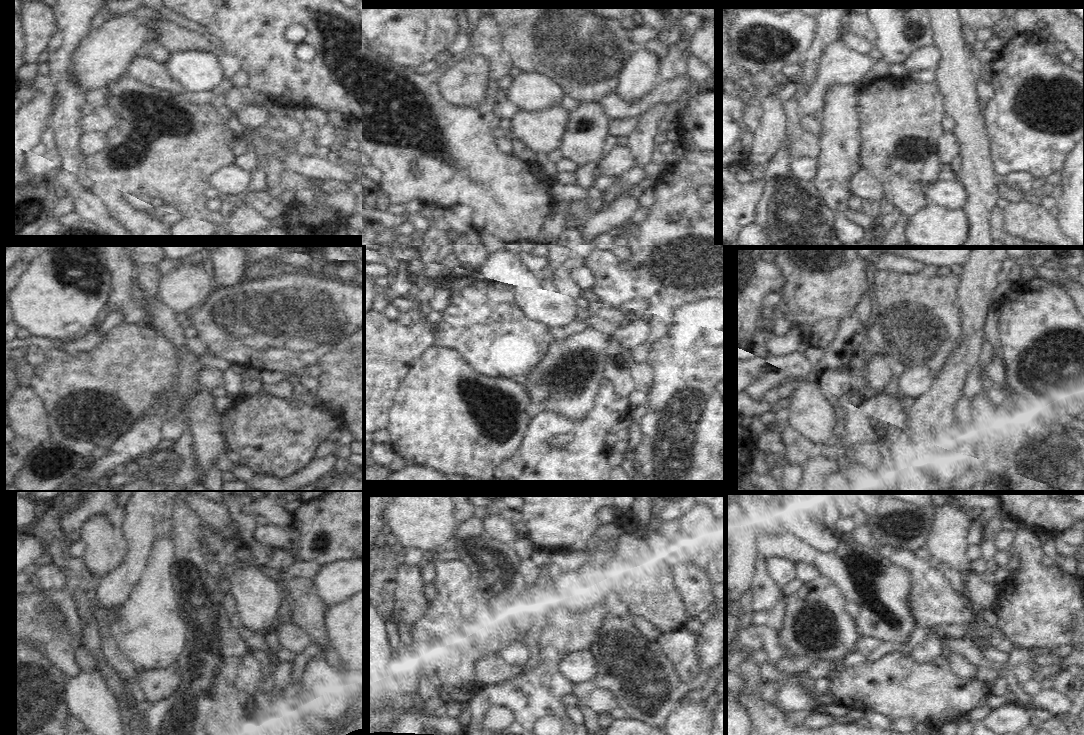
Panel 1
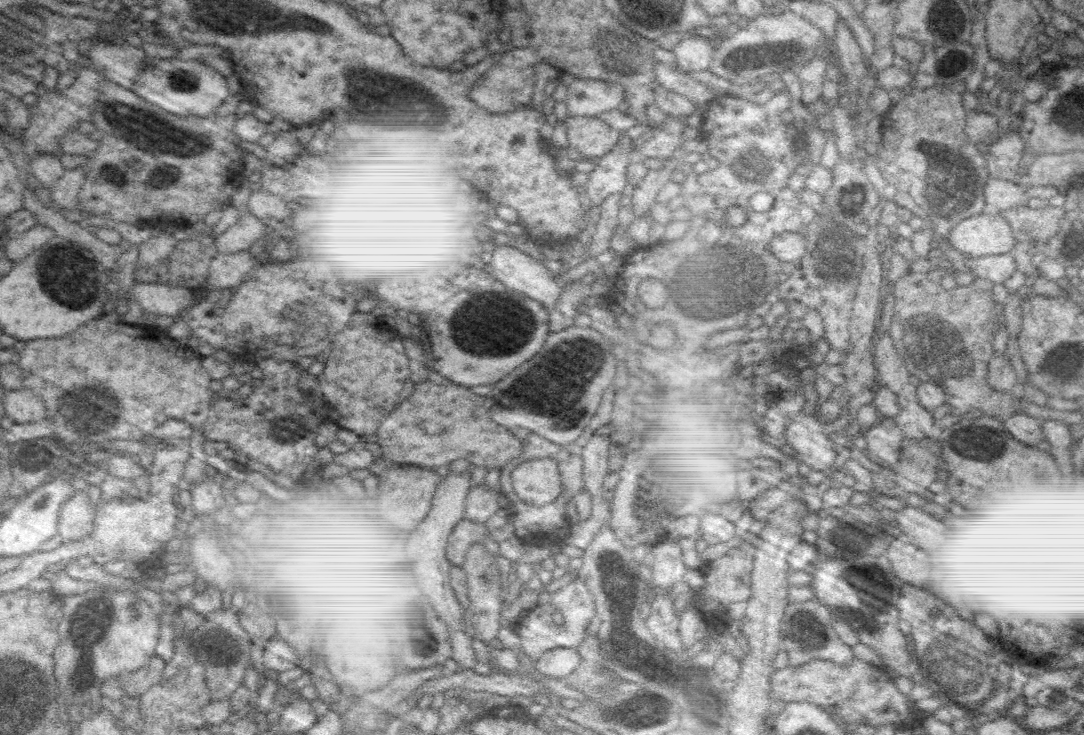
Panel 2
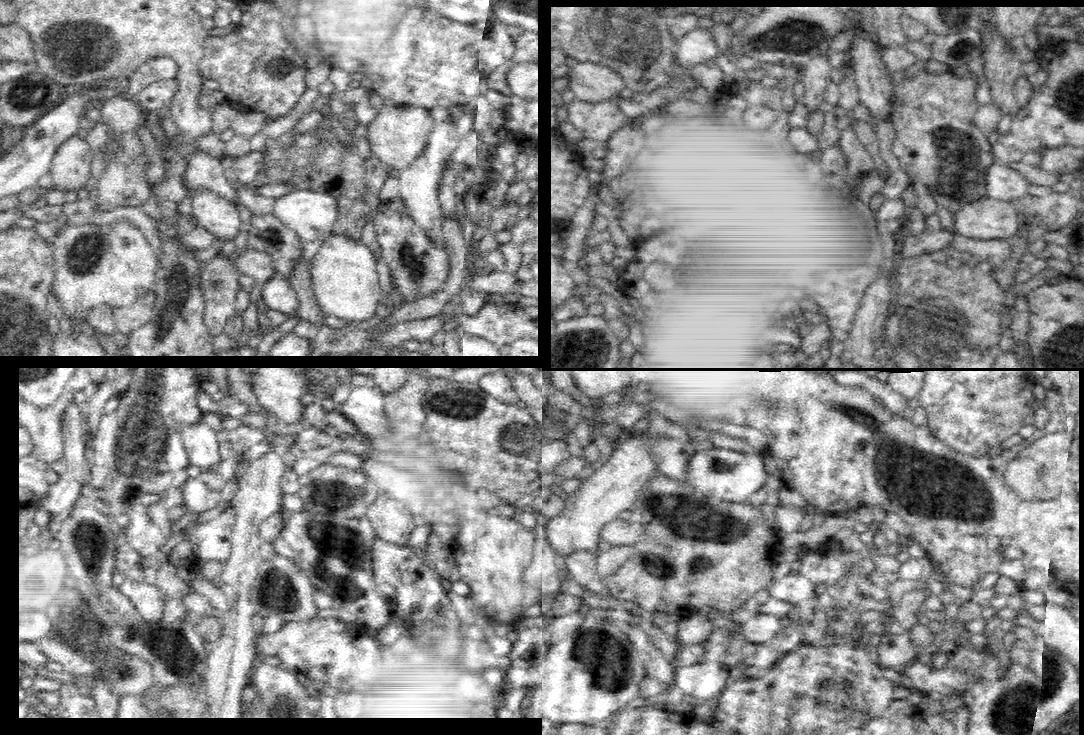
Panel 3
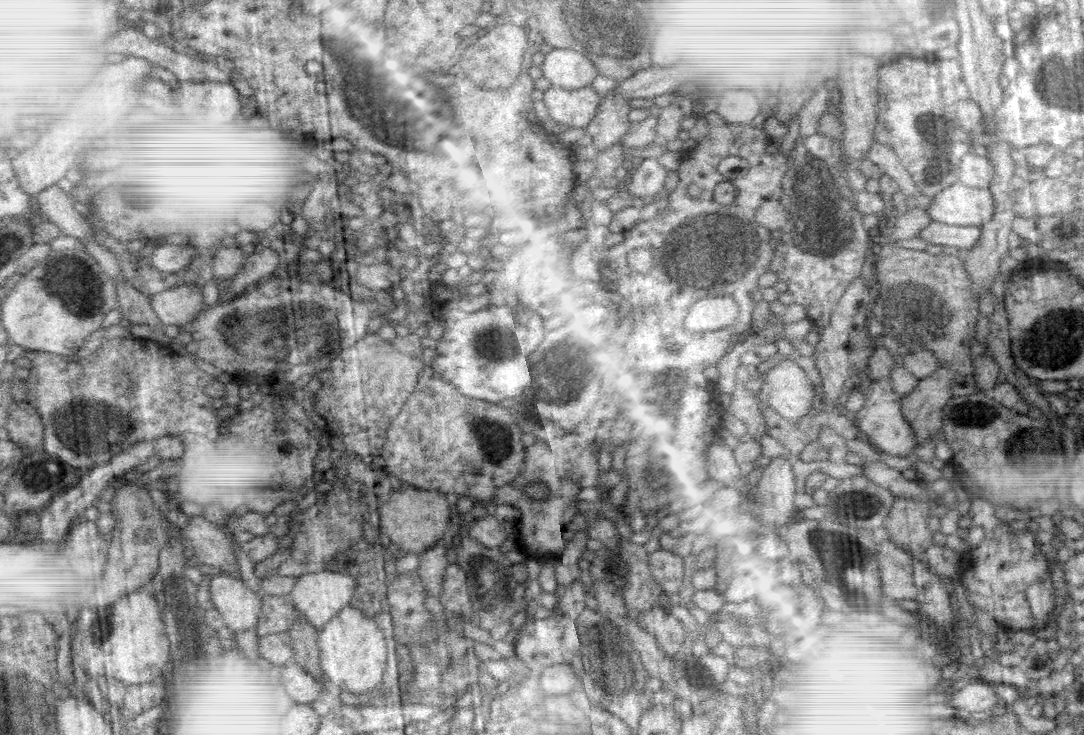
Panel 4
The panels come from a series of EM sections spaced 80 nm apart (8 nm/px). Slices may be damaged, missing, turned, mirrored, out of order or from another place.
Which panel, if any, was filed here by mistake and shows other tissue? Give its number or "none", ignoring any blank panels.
none

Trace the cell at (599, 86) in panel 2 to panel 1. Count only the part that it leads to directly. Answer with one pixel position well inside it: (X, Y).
(532, 92)

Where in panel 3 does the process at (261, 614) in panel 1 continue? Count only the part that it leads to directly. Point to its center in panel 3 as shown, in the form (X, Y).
(214, 214)

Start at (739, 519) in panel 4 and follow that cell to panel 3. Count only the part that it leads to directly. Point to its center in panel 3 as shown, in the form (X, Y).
(196, 496)

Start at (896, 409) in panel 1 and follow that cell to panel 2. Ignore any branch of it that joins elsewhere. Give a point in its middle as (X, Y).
(886, 441)

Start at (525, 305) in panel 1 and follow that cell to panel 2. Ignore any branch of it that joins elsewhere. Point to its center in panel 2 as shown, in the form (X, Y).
(515, 269)

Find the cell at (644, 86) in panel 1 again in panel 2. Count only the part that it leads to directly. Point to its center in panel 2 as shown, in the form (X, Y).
(693, 54)

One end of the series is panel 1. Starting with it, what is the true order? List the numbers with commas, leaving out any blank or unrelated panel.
1, 4, 3, 2

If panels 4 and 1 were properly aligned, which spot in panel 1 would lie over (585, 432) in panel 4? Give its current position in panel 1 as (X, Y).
(593, 436)

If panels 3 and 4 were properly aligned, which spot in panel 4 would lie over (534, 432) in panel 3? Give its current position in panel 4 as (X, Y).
(1049, 448)

